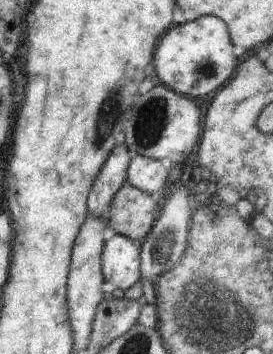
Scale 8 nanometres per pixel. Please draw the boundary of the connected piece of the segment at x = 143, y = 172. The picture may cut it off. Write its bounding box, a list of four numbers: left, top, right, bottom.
[127,155,169,197]

